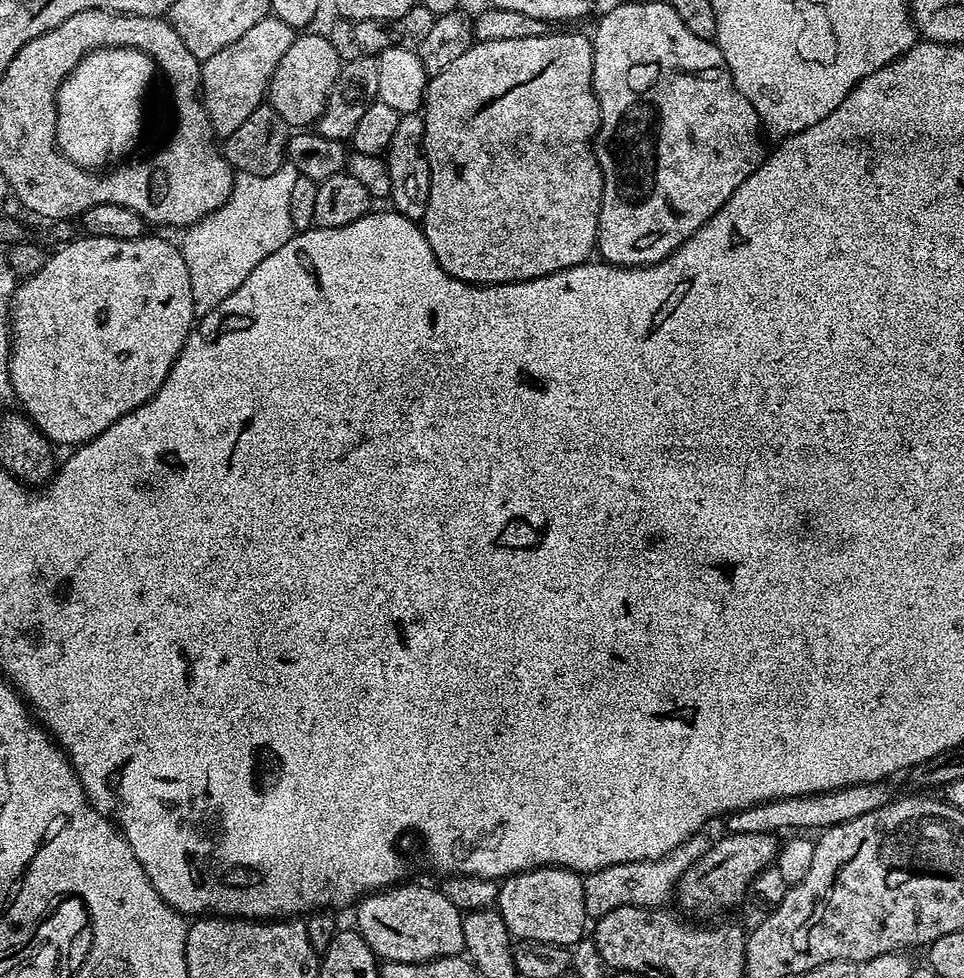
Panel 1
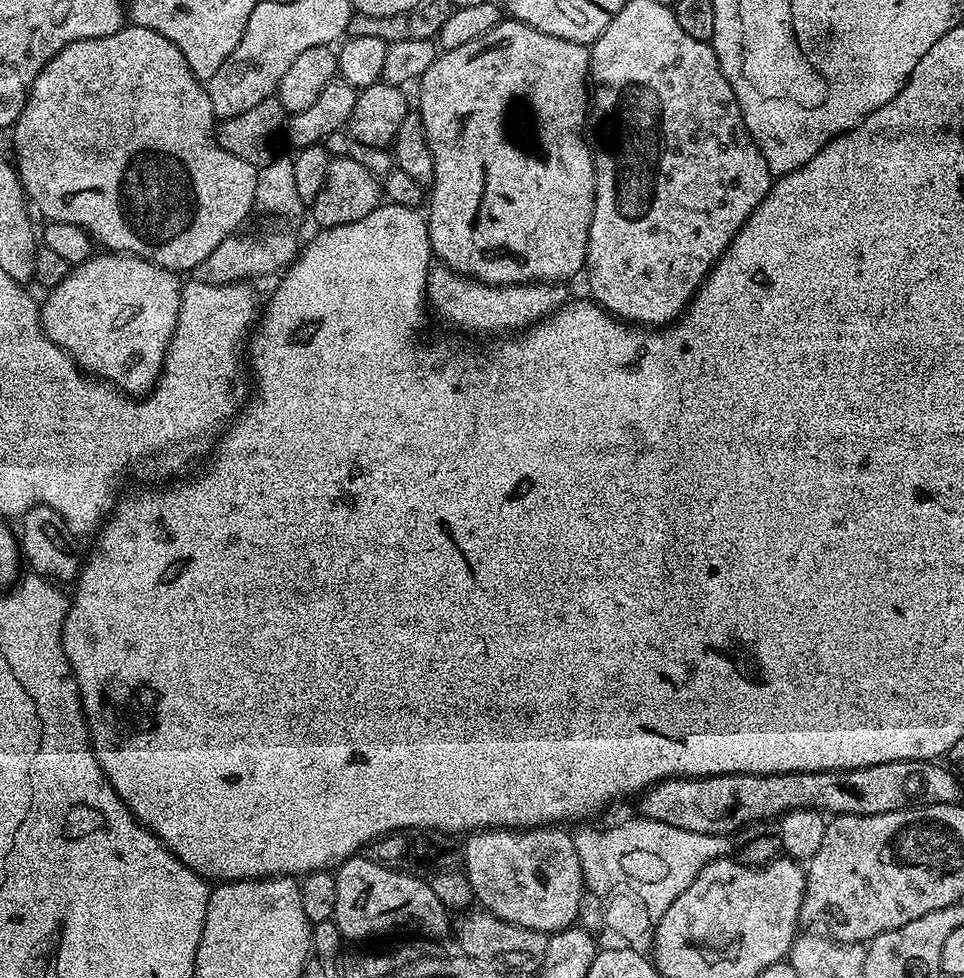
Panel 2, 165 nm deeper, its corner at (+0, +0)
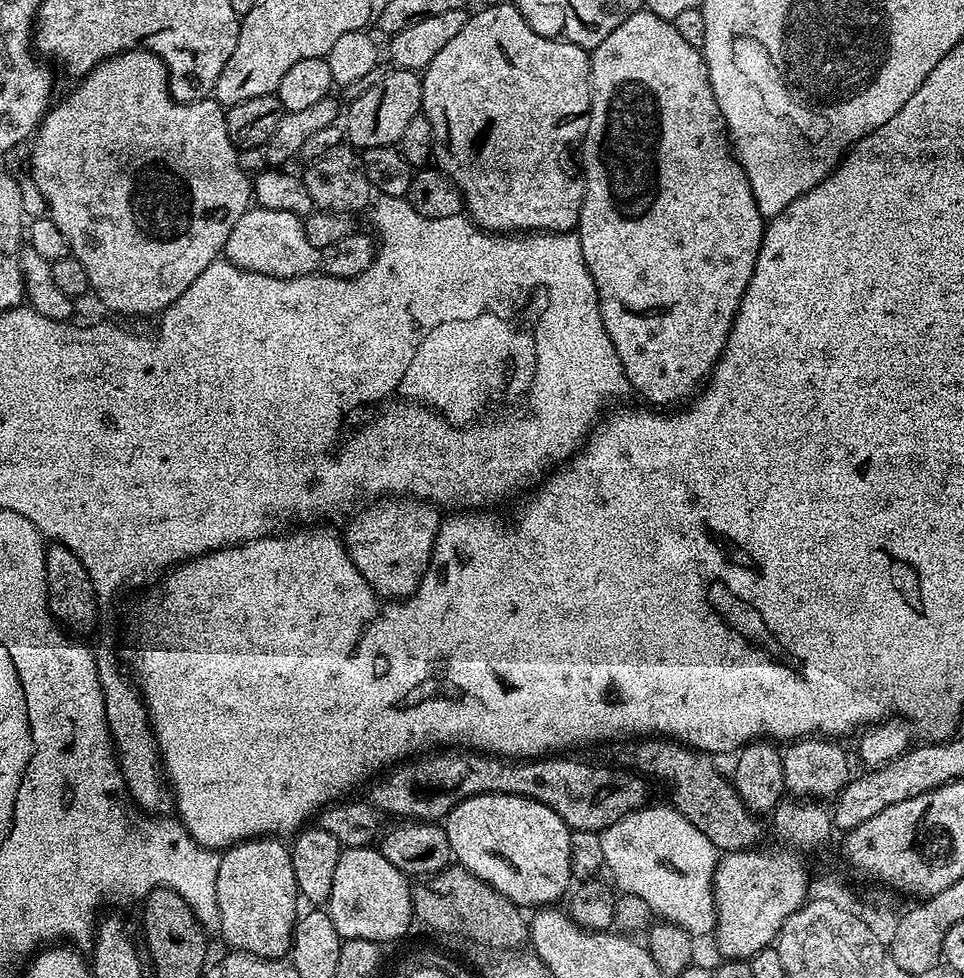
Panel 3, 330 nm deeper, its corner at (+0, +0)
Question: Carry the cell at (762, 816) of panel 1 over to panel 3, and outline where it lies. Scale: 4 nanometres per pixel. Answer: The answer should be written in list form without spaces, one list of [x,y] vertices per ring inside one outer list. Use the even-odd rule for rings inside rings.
[[[432,750],[427,754],[417,755],[381,775],[367,789],[367,799],[389,817],[396,816],[392,818],[440,822],[450,814],[450,810],[454,810],[456,804],[461,804],[466,798],[486,794],[525,796],[534,802],[542,802],[542,806],[550,806],[550,810],[554,810],[554,814],[558,814],[558,818],[562,818],[562,822],[566,822],[569,829],[595,833],[601,833],[605,828],[614,826],[614,822],[618,822],[626,814],[636,812],[649,803],[650,784],[645,777],[631,771],[615,772],[612,768],[599,768],[596,764],[583,764],[580,760],[567,760],[568,758],[564,754],[549,754],[543,758],[515,760],[475,750]]]

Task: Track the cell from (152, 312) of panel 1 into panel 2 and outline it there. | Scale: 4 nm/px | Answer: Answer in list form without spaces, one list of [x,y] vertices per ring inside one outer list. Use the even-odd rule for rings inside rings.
[[[93,255],[84,263],[75,265],[69,271],[68,277],[45,295],[48,297],[44,304],[42,300],[40,324],[44,327],[45,334],[52,339],[52,343],[65,348],[72,359],[85,369],[140,394],[160,377],[164,355],[168,353],[168,343],[172,341],[176,329],[182,284],[181,281],[176,281],[179,279],[167,268],[144,260],[141,256],[103,255]]]

